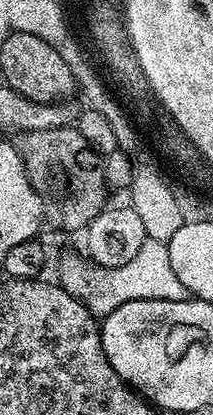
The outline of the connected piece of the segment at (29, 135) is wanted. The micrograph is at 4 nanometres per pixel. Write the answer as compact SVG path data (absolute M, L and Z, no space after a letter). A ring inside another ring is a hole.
M78 128L29 129L20 132L17 148L21 163L25 163L25 175L43 204L46 224L59 229L86 230L105 208L107 184L124 190L130 182L133 163L124 150L116 149L104 158L103 169L99 166L100 154L79 134ZM19 140L19 141L18 141ZM104 177L104 178L103 178Z

